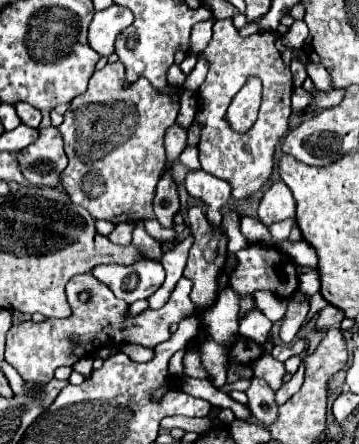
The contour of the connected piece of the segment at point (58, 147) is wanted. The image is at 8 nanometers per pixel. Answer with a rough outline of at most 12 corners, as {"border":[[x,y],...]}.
{"border":[[58,128],[18,152],[32,186],[60,186],[68,156]]}

